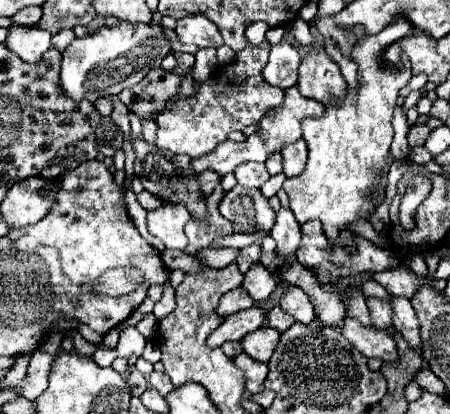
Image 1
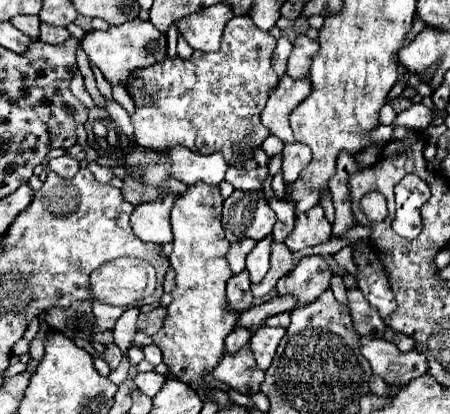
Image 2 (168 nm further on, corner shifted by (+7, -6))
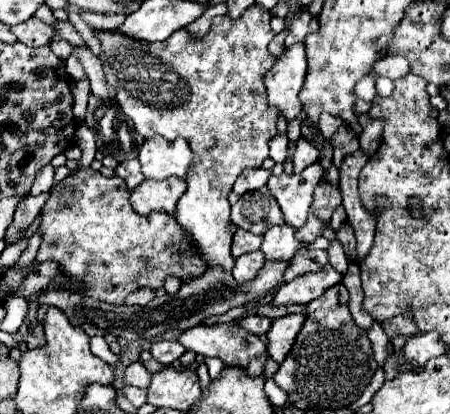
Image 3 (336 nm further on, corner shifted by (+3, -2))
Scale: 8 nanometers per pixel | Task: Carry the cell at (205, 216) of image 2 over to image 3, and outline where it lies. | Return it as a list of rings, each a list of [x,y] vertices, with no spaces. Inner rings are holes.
[[[259,6],[247,8],[239,20],[231,20],[229,16],[217,16],[209,34],[199,42],[193,42],[185,30],[173,32],[171,38],[161,44],[137,42],[117,32],[97,32],[97,36],[101,38],[105,78],[117,90],[117,104],[135,122],[135,130],[143,138],[185,138],[193,150],[194,159],[185,180],[187,190],[177,202],[175,218],[179,226],[183,226],[183,232],[187,234],[207,268],[233,268],[233,232],[229,230],[231,206],[227,202],[227,194],[231,192],[233,182],[245,168],[259,168],[263,164],[263,160],[269,156],[267,144],[277,134],[275,124],[279,114],[267,104],[267,90],[263,84],[267,70],[271,70],[277,62],[277,58],[271,56],[271,52],[267,50],[267,44],[275,38],[269,20],[271,14]]]

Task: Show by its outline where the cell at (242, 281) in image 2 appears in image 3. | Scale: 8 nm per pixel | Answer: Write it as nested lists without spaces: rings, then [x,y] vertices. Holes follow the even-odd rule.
[[[257,250],[257,252],[249,252],[245,256],[239,256],[235,260],[235,266],[233,266],[233,278],[237,280],[237,284],[243,284],[243,282],[249,282],[257,276],[257,272],[261,270],[265,262],[265,256]]]

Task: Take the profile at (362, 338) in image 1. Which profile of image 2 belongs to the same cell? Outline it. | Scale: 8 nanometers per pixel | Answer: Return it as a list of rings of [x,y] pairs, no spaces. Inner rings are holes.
[[[361,338],[361,354],[369,360],[373,374],[381,376],[387,384],[407,384],[429,370],[423,352],[413,348],[403,354],[383,338]]]

